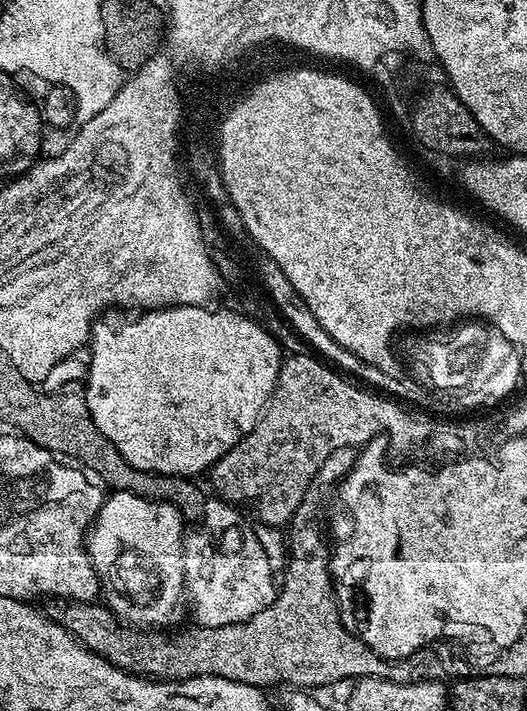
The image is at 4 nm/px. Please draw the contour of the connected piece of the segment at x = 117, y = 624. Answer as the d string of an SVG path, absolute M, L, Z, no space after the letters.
M339 448L334 450L334 454L330 454L330 458L326 458L326 462L322 462L322 466L318 466L318 474L314 474L314 482L310 482L310 486L304 495L304 501L298 506L298 510L294 510L292 519L286 525L288 531L288 565L284 568L284 580L279 585L274 602L270 602L270 606L266 606L266 610L258 610L258 614L254 614L254 618L250 618L241 624L231 624L230 626L214 626L213 628L202 628L199 626L191 626L185 632L176 632L180 630L164 631L164 630L145 630L135 626L129 626L123 620L119 620L103 603L89 602L87 604L77 604L75 602L64 602L59 605L60 609L54 613L54 619L64 627L66 631L73 636L84 648L89 648L94 654L98 654L106 662L110 662L116 668L120 668L123 672L130 672L134 676L143 676L154 680L189 680L190 678L198 678L199 676L213 676L214 678L230 678L234 682L246 682L253 684L256 688L265 690L271 689L271 684L289 684L287 687L292 690L316 690L312 688L324 688L327 684L336 684L339 680L348 680L347 682L355 682L365 680L366 678L378 678L386 682L398 682L399 684L417 684L420 680L439 680L441 682L455 682L464 680L468 677L479 675L490 675L496 669L499 669L507 661L507 653L500 650L491 656L488 652L471 652L464 644L447 644L447 639L441 638L435 640L432 644L422 646L414 654L410 654L406 658L398 658L397 660L387 660L378 654L374 654L374 650L370 650L370 646L366 646L366 642L360 639L355 631L352 632L346 625L340 621L342 609L338 603L337 597L334 595L334 581L330 571L330 544L326 539L326 528L320 525L320 519L325 519L326 505L329 503L330 497L333 495L334 489L339 485L340 481L347 476L349 470L355 466L358 452L354 448Z

